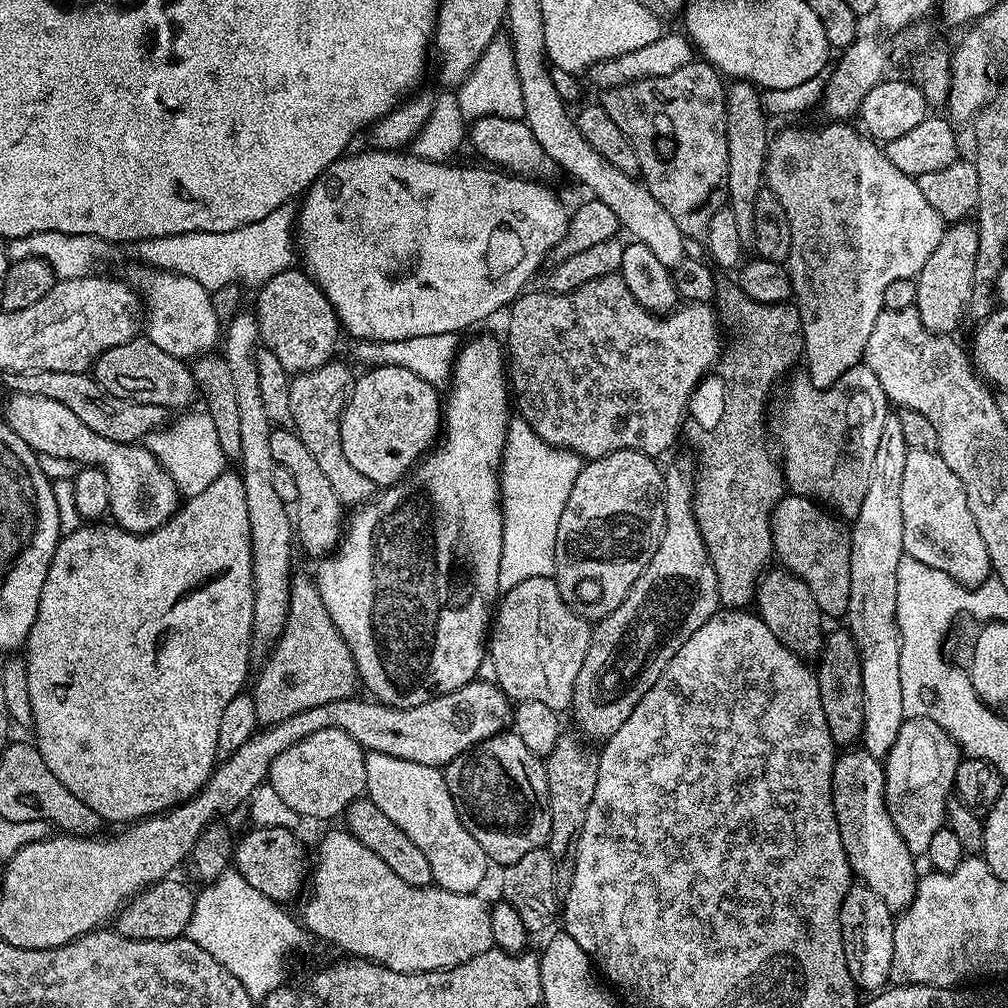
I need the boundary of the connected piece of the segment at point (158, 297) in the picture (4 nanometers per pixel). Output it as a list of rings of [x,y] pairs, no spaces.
[[[136,266],[126,275],[127,283],[137,293],[146,297],[146,307],[142,312],[142,320],[148,323],[147,339],[154,342],[166,354],[174,354],[174,358],[188,362],[193,358],[208,354],[217,347],[222,336],[222,323],[211,305],[212,293],[202,286],[202,282],[194,282],[194,278],[179,276],[176,272],[163,272],[160,268]]]

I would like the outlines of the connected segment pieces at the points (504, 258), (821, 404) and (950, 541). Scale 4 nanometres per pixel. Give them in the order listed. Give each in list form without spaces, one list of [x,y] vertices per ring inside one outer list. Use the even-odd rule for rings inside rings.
[[[408,150],[371,151],[353,151],[335,160],[303,193],[298,204],[298,252],[299,255],[300,252],[304,255],[303,267],[332,303],[336,319],[343,329],[352,332],[359,341],[405,340],[426,334],[463,333],[463,328],[472,328],[475,324],[482,323],[499,308],[507,309],[529,287],[528,279],[539,270],[543,260],[549,259],[552,248],[558,246],[558,242],[562,242],[566,234],[569,209],[564,209],[563,202],[550,189],[536,184],[540,182],[535,179],[505,174],[488,166],[455,168],[451,162],[424,159]]]
[[[862,362],[843,372],[829,388],[815,388],[804,374],[790,380],[787,381],[788,393],[785,394],[784,401],[780,404],[780,413],[776,416],[776,428],[774,424],[774,440],[775,443],[776,440],[780,443],[778,456],[782,461],[787,491],[797,496],[807,496],[841,517],[854,517],[858,514],[862,498],[866,498],[866,490],[870,486],[870,465],[878,446],[878,438],[882,435],[882,422],[886,422],[890,414],[888,395],[884,393],[882,386],[878,386],[874,370],[870,370]]]
[[[909,448],[906,454],[906,467],[902,473],[902,546],[905,556],[914,558],[934,570],[942,570],[942,574],[946,574],[954,582],[965,584],[967,588],[977,588],[983,580],[992,576],[990,554],[986,554],[986,542],[982,542],[982,533],[978,530],[978,522],[974,522],[974,514],[970,514],[970,502],[966,502],[966,490],[962,490],[962,482],[958,479],[958,474],[954,474],[954,470],[950,470],[950,466],[946,466],[946,462],[937,451]]]

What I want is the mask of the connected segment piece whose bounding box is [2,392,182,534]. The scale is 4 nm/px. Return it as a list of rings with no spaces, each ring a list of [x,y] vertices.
[[[12,392],[9,397],[2,416],[3,423],[8,424],[10,430],[14,430],[14,434],[18,434],[22,442],[26,442],[26,446],[30,446],[37,454],[50,454],[51,457],[72,460],[77,466],[95,466],[104,471],[106,482],[110,486],[108,512],[119,527],[125,528],[127,532],[153,532],[177,512],[182,503],[182,493],[171,474],[160,465],[160,459],[143,443],[123,444],[94,433],[70,409],[62,406],[62,402],[53,402],[50,398],[21,392]]]

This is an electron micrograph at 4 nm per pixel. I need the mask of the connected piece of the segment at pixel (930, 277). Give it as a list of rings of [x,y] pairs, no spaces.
[[[952,222],[945,227],[942,242],[934,249],[934,254],[926,258],[926,266],[915,276],[916,302],[915,310],[918,318],[922,318],[922,326],[931,332],[941,334],[955,333],[960,318],[972,297],[974,286],[974,270],[978,254],[978,230],[972,222]]]

